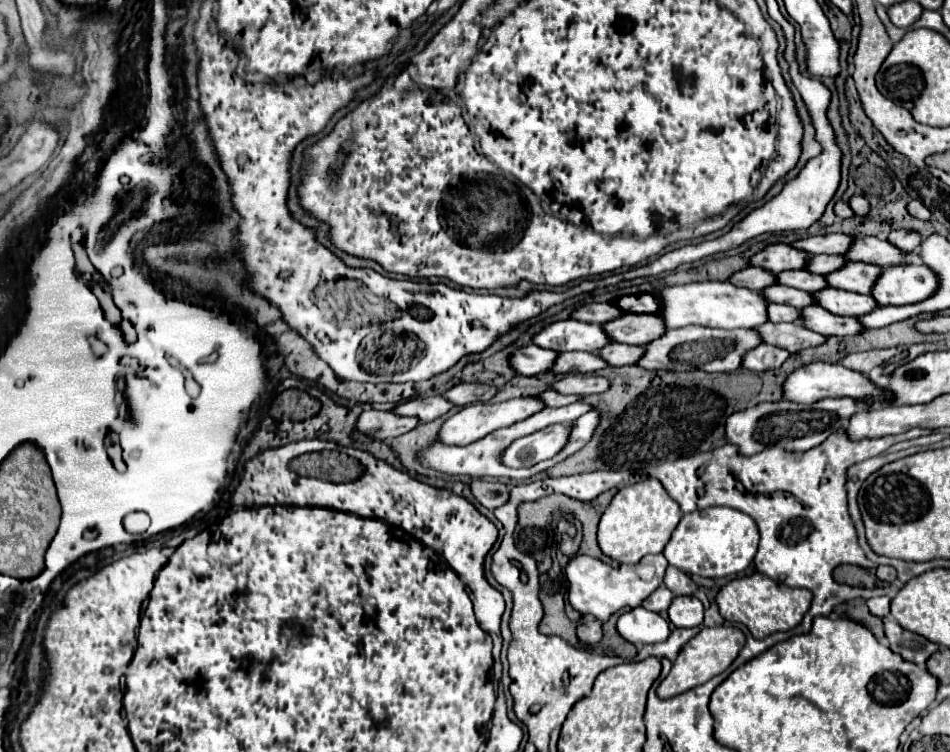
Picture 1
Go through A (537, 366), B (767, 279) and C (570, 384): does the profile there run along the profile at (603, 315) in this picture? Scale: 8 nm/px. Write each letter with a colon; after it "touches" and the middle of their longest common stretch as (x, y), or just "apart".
A: apart
B: apart
C: apart

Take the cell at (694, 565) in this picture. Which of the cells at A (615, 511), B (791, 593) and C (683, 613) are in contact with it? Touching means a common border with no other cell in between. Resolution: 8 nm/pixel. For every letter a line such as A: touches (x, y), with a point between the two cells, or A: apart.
A: touches (671, 533)
B: touches (736, 575)
C: apart

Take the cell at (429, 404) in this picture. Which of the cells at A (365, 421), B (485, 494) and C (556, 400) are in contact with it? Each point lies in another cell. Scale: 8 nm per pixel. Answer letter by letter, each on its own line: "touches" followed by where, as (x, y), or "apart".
A: touches (405, 416)
B: apart
C: apart

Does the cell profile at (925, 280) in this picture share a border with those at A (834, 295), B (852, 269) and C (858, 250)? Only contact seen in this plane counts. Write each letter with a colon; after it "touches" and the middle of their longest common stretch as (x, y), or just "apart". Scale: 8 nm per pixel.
A: touches (872, 298)
B: touches (874, 280)
C: touches (893, 264)

